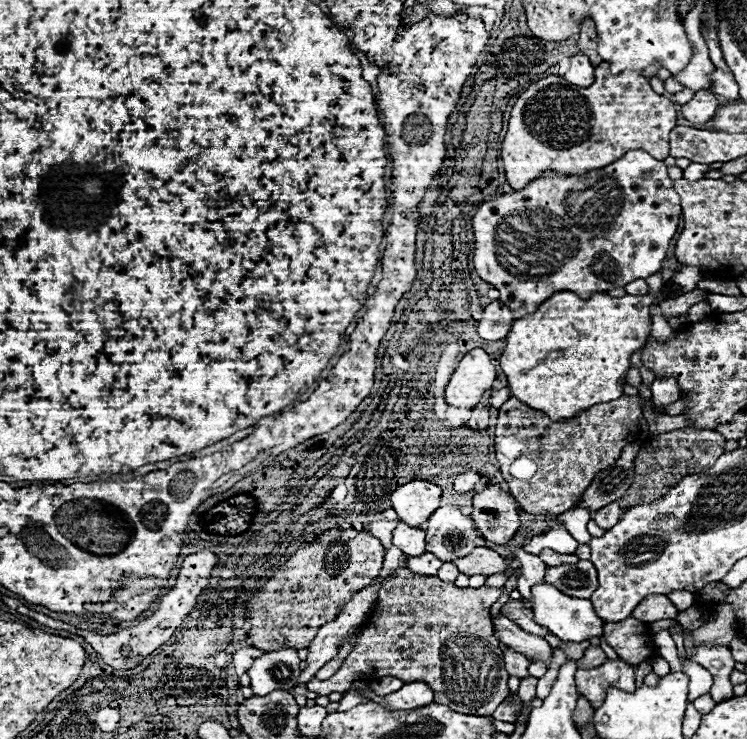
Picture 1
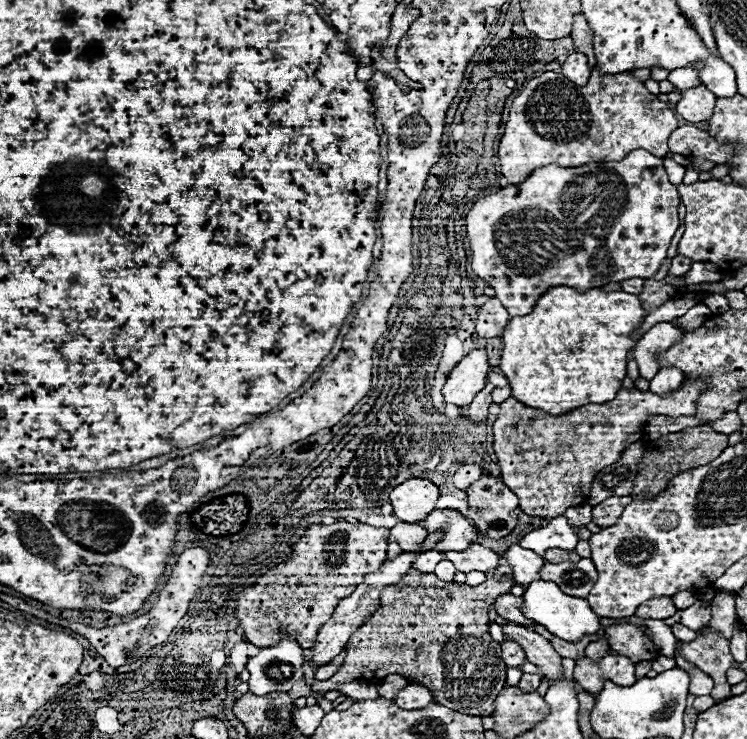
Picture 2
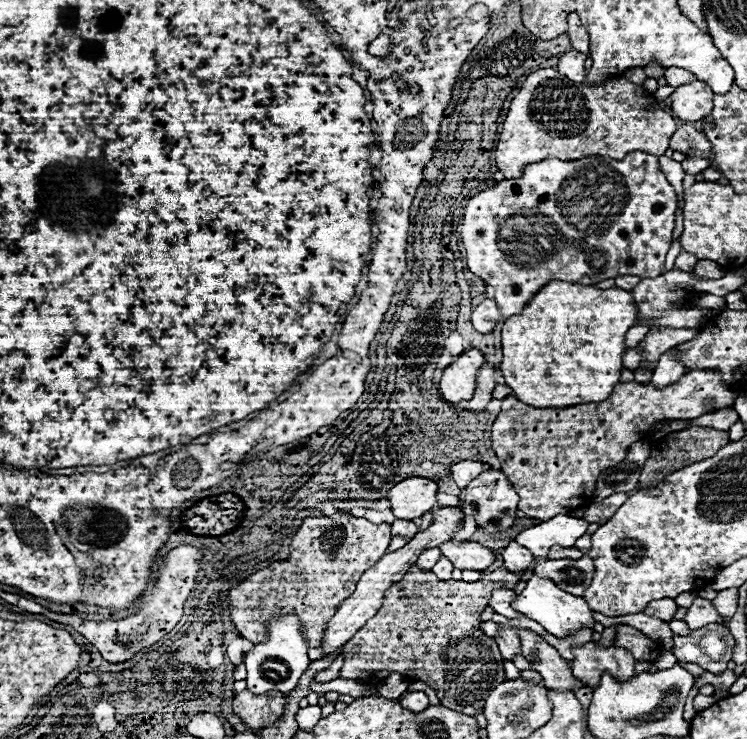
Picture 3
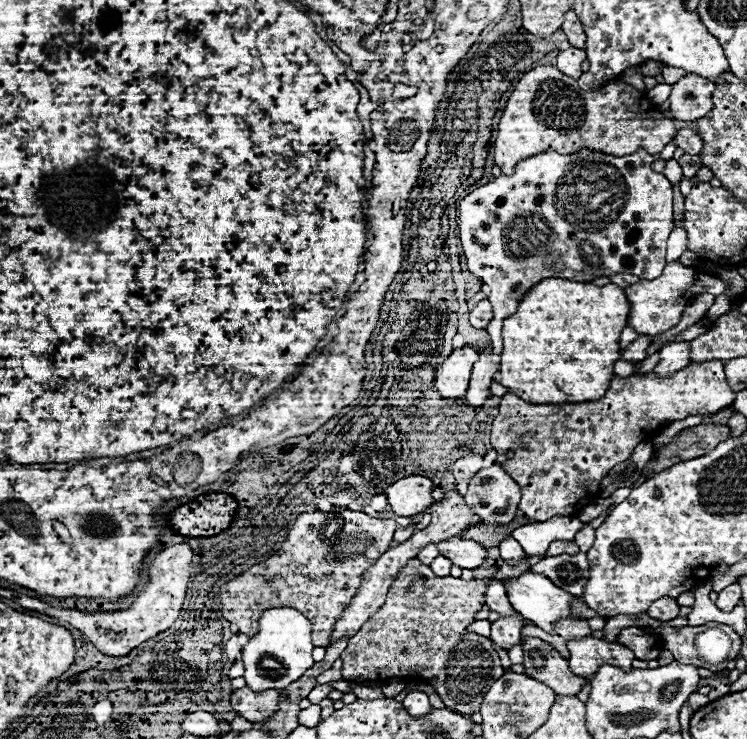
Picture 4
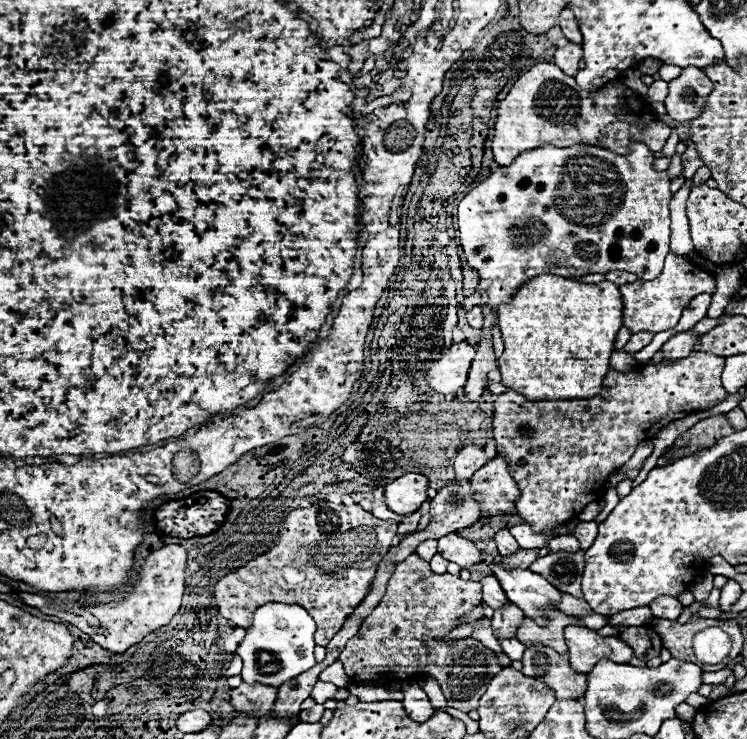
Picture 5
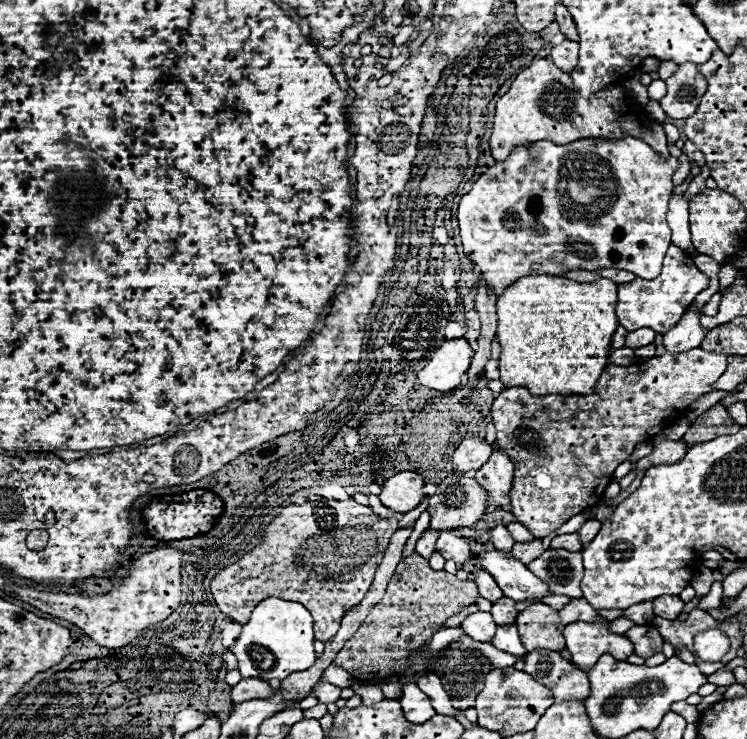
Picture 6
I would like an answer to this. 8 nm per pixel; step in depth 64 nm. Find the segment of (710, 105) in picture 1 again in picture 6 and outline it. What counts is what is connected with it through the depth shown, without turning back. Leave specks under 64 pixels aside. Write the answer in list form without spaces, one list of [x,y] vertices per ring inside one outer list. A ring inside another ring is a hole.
[[[682,64],[674,76],[666,80],[668,92],[660,100],[664,112],[674,120],[684,120],[686,116],[694,116],[704,96],[708,82],[698,72],[696,64]]]

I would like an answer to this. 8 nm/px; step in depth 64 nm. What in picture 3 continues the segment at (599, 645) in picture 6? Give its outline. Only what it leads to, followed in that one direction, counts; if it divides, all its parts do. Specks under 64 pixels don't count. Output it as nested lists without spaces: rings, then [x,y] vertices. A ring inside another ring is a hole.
[[[588,642],[580,648],[574,648],[572,674],[590,688],[600,684],[604,672],[612,674],[616,680],[626,682],[634,676],[634,656],[624,648],[600,648],[594,642]]]

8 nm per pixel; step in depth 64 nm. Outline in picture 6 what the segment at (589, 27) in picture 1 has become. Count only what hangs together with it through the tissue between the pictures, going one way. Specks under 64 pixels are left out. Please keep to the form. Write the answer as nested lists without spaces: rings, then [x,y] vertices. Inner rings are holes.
[[[558,4],[558,6],[556,6],[556,22],[558,22],[558,26],[560,26],[562,34],[564,34],[568,40],[574,40],[574,42],[578,42],[578,40],[580,40],[580,38],[578,38],[576,24],[574,24],[574,20],[572,20],[570,12],[568,12],[562,4]]]

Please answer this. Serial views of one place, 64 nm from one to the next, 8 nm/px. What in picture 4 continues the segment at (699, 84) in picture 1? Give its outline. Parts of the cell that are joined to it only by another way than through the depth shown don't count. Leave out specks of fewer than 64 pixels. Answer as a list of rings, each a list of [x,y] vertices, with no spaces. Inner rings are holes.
[[[664,66],[662,68],[662,78],[664,78],[666,84],[674,84],[684,76],[686,76],[686,70],[682,70],[682,68],[674,68],[674,66]]]

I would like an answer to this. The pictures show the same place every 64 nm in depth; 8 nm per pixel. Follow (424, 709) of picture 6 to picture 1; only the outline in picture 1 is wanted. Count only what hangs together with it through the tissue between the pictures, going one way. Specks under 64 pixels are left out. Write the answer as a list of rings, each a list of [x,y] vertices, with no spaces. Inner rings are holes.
[[[410,682],[410,684],[404,684],[398,692],[392,692],[384,698],[378,696],[376,702],[388,710],[412,710],[412,708],[430,704],[432,698],[434,698],[434,692],[432,692],[432,688],[428,688],[428,684]]]

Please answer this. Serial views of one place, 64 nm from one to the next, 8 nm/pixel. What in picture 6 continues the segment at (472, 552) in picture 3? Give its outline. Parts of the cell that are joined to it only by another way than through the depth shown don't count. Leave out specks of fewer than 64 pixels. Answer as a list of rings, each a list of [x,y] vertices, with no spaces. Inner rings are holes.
[[[442,532],[438,536],[436,542],[436,550],[446,558],[446,560],[454,560],[458,566],[462,566],[464,562],[468,562],[470,558],[474,558],[466,538],[458,538],[452,532]]]

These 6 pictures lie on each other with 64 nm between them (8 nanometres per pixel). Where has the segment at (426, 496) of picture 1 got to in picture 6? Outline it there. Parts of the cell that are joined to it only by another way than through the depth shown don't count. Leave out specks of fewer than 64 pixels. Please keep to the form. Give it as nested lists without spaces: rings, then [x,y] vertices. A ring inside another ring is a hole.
[[[398,472],[396,476],[392,476],[384,482],[380,500],[386,508],[404,514],[404,512],[414,510],[422,502],[422,498],[424,498],[422,486],[424,486],[424,478],[420,474]]]

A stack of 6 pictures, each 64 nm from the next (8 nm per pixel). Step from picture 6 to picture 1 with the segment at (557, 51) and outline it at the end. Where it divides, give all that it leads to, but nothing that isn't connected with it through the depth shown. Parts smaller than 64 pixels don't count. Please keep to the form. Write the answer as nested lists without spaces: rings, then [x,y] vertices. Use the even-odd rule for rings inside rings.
[[[584,54],[572,56],[570,70],[564,74],[564,78],[576,86],[590,86],[594,82],[594,66],[590,64],[588,56],[584,56]]]

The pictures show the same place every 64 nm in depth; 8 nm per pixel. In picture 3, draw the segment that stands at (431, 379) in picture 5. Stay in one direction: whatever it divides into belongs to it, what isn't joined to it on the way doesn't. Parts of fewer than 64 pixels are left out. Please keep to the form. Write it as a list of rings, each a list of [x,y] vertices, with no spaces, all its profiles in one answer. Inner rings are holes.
[[[468,350],[454,364],[450,364],[440,380],[440,392],[446,402],[458,404],[470,400],[476,390],[476,376],[484,364],[484,354],[480,350]]]

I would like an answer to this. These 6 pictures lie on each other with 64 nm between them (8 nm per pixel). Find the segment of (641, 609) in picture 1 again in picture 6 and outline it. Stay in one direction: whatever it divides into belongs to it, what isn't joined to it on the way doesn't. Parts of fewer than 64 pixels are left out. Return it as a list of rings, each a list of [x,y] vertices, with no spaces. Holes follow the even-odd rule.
[[[660,596],[652,604],[654,604],[654,614],[664,616],[666,620],[676,620],[684,610],[684,602],[678,596]]]

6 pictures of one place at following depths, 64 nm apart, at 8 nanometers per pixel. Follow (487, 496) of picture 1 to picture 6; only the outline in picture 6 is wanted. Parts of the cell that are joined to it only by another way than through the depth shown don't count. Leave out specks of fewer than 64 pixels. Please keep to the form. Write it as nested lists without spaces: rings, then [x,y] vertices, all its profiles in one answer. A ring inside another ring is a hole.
[[[494,450],[490,460],[476,472],[476,482],[488,492],[488,506],[508,506],[514,478],[514,464],[500,450]]]

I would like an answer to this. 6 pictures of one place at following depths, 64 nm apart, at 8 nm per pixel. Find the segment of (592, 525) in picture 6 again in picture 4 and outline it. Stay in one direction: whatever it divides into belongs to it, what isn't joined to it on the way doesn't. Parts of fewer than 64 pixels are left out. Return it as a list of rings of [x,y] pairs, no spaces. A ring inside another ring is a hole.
[[[586,524],[586,528],[582,528],[578,534],[576,534],[576,544],[580,546],[582,552],[588,552],[588,548],[592,548],[594,544],[594,528],[590,528]]]

